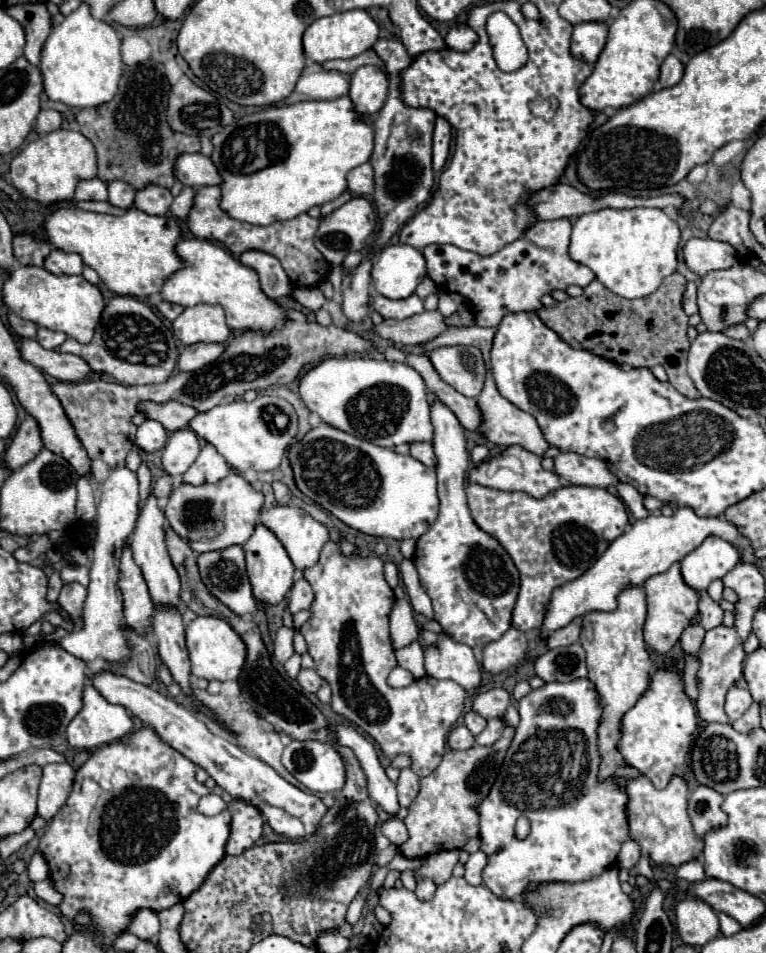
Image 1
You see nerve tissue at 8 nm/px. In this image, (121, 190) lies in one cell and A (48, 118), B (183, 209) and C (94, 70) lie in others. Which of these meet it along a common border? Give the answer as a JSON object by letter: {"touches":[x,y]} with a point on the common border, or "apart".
{"A":"apart","B":"apart","C":"apart"}

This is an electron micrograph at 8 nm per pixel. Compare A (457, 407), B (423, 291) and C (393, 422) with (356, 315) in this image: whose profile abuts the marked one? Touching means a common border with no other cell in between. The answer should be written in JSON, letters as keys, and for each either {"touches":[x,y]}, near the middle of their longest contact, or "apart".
{"A":"apart","B":"apart","C":"apart"}

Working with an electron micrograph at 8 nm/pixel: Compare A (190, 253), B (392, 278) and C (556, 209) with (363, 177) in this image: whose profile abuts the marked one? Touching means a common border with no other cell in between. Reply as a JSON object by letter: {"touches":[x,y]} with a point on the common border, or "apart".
{"A":"apart","B":"apart","C":"apart"}

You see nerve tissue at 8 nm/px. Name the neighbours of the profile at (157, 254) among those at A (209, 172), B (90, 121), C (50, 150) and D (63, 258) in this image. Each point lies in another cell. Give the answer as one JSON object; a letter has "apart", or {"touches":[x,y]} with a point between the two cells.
{"A":"apart","B":"apart","C":{"touches":[63,202]},"D":{"touches":[70,252]}}

